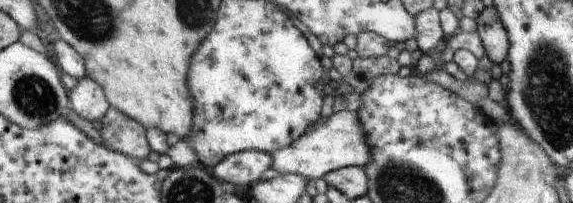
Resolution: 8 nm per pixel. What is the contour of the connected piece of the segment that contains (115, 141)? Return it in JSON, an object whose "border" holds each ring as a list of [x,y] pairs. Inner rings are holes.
{"border":[[[111,106],[101,122],[100,136],[103,145],[110,150],[127,154],[138,161],[146,159],[150,154],[147,129],[133,118]]]}

